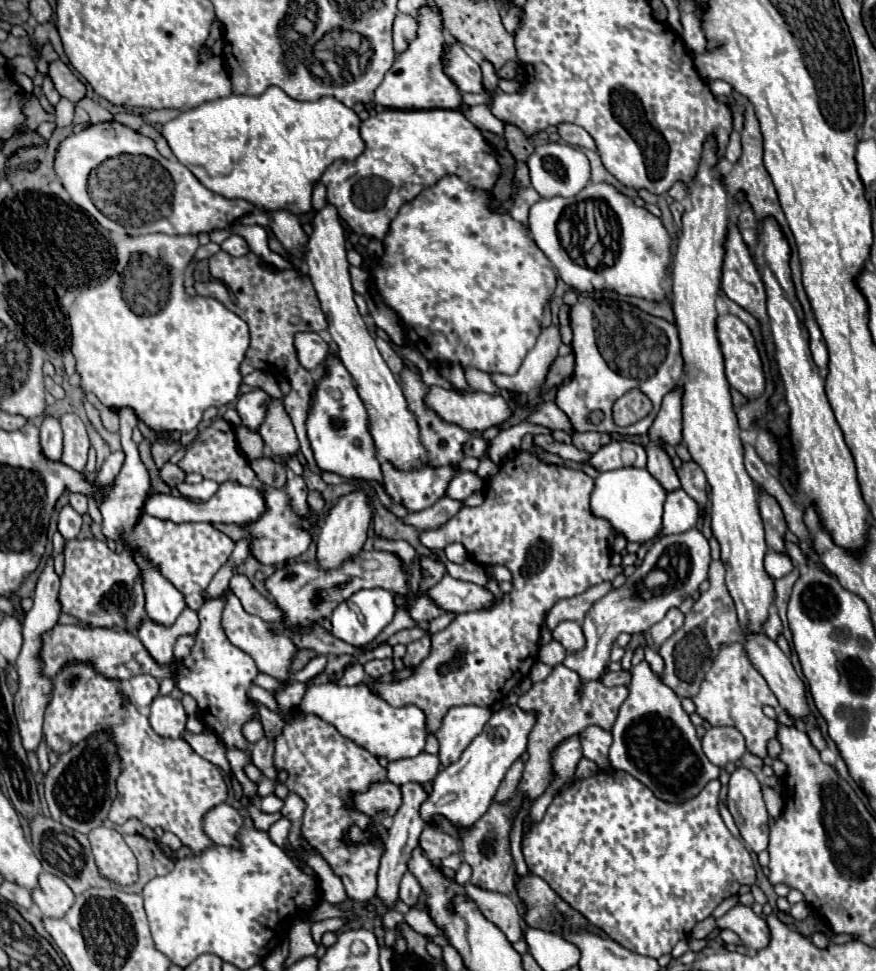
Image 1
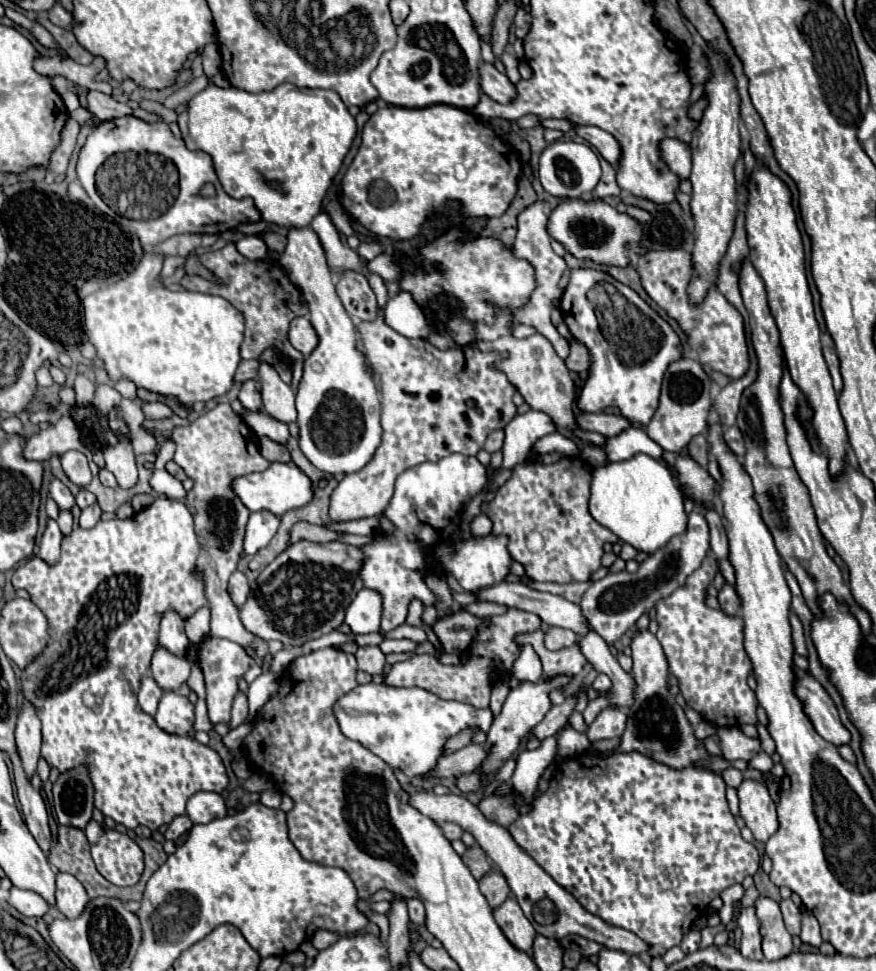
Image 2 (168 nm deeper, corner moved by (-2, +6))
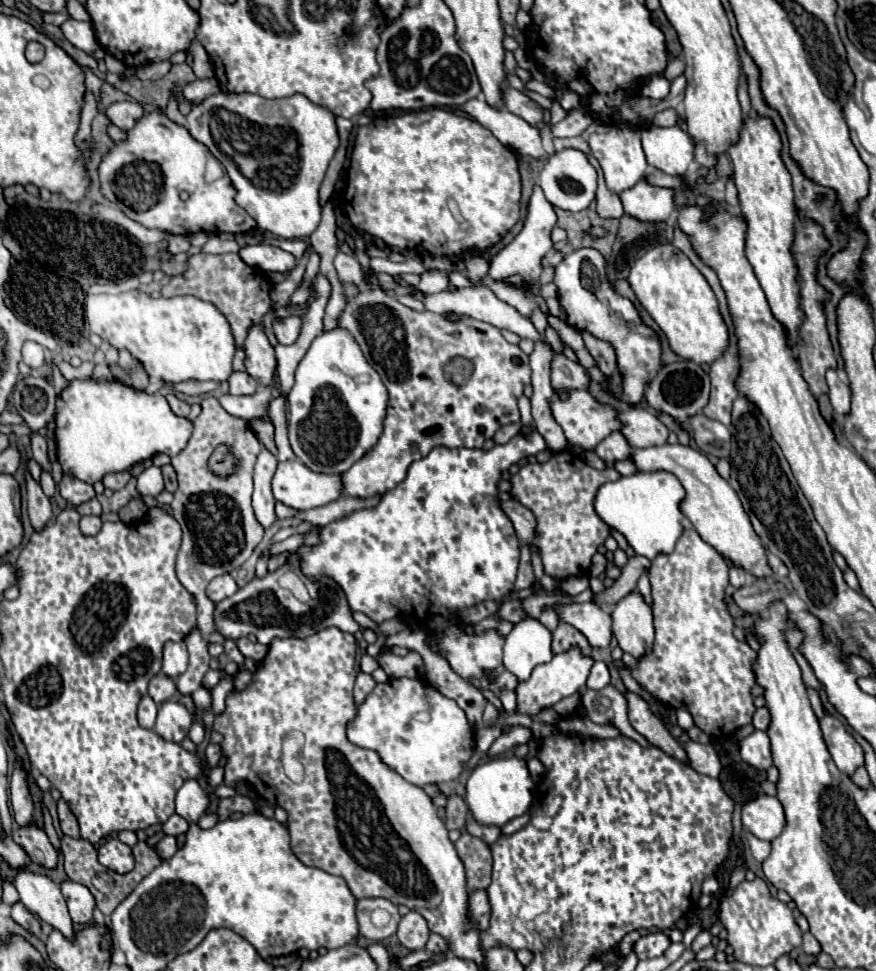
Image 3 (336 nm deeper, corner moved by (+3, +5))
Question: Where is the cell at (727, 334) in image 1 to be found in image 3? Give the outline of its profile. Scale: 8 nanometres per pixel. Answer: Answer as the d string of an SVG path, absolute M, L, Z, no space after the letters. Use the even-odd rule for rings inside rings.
M674 245L652 247L632 265L628 283L640 305L668 337L670 349L678 357L694 363L712 363L726 351L728 327L720 317L714 291L680 249Z

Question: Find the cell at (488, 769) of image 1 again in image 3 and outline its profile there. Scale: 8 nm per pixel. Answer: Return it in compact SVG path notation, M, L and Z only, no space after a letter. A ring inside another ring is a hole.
M570 647L568 651L562 651L560 655L554 655L550 663L544 663L532 671L532 677L524 683L518 683L516 695L518 695L518 711L526 715L536 715L546 705L556 705L564 697L574 695L580 687L586 685L586 679L590 675L590 669L594 665L594 659L590 655L584 655L580 647Z

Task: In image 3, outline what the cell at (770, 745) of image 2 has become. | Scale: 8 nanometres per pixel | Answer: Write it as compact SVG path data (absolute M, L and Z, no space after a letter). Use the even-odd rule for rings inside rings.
M760 707L756 713L754 713L754 727L760 729L760 731L766 731L770 727L770 715L768 715L768 709L766 707Z

